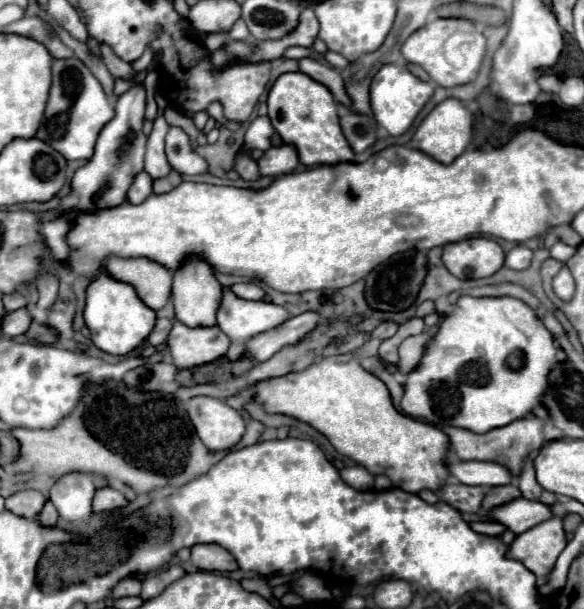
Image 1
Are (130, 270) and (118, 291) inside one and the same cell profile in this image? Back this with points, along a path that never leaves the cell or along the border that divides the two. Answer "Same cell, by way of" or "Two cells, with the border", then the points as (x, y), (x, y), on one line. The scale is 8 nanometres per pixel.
Two cells, with the border (104, 270), (108, 271), (108, 274), (116, 278), (116, 280), (131, 284), (136, 289), (140, 300), (148, 308), (152, 308), (153, 311), (158, 313)

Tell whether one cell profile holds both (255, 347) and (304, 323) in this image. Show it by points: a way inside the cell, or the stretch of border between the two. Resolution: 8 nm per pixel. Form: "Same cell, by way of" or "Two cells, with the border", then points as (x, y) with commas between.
Same cell, by way of (291, 324)

